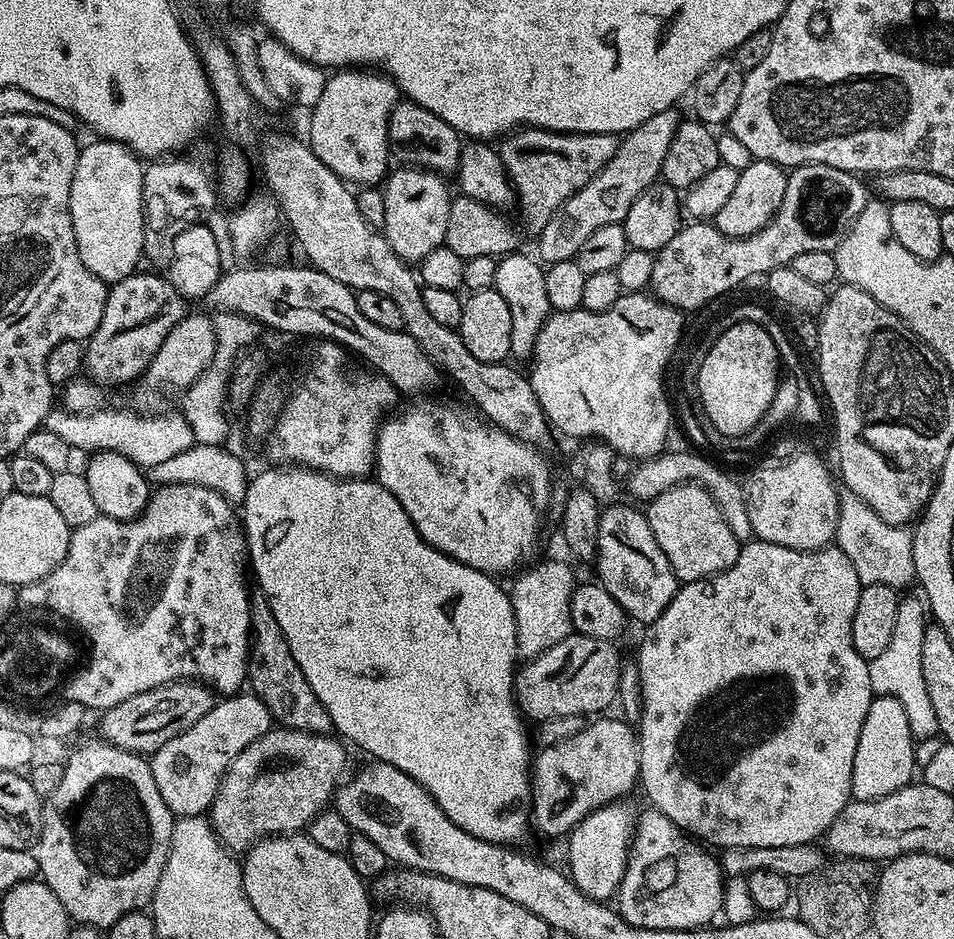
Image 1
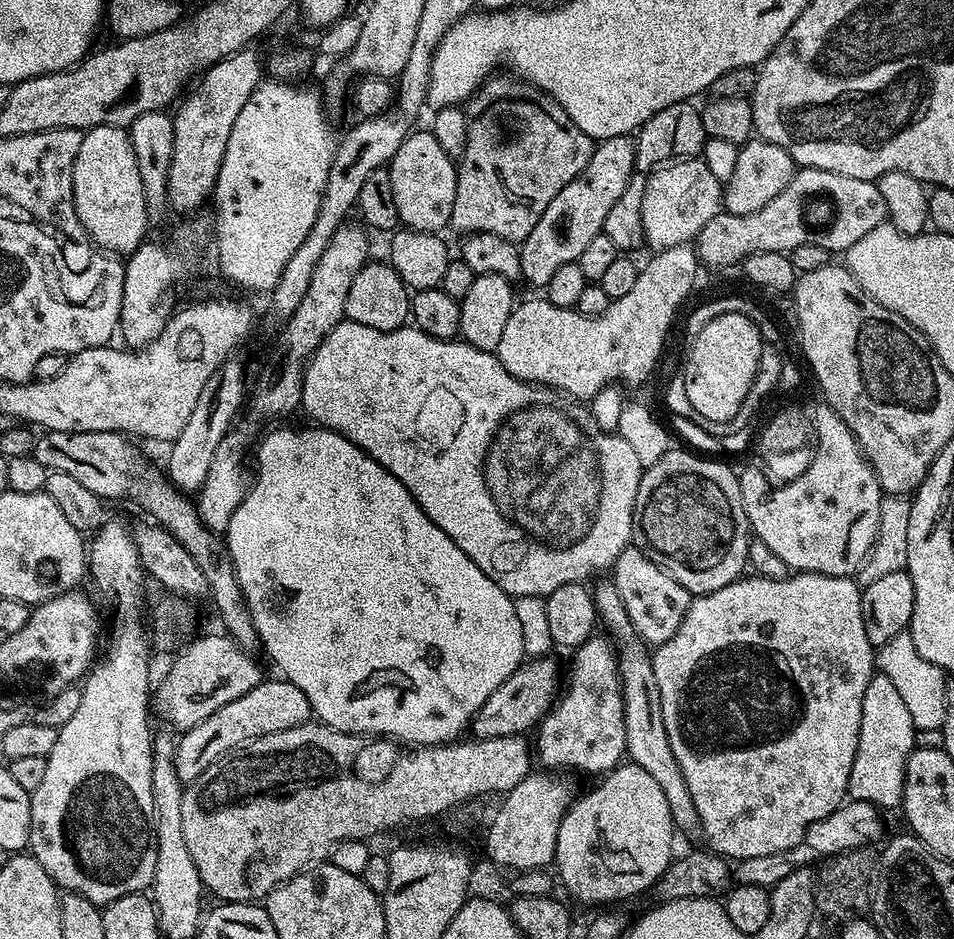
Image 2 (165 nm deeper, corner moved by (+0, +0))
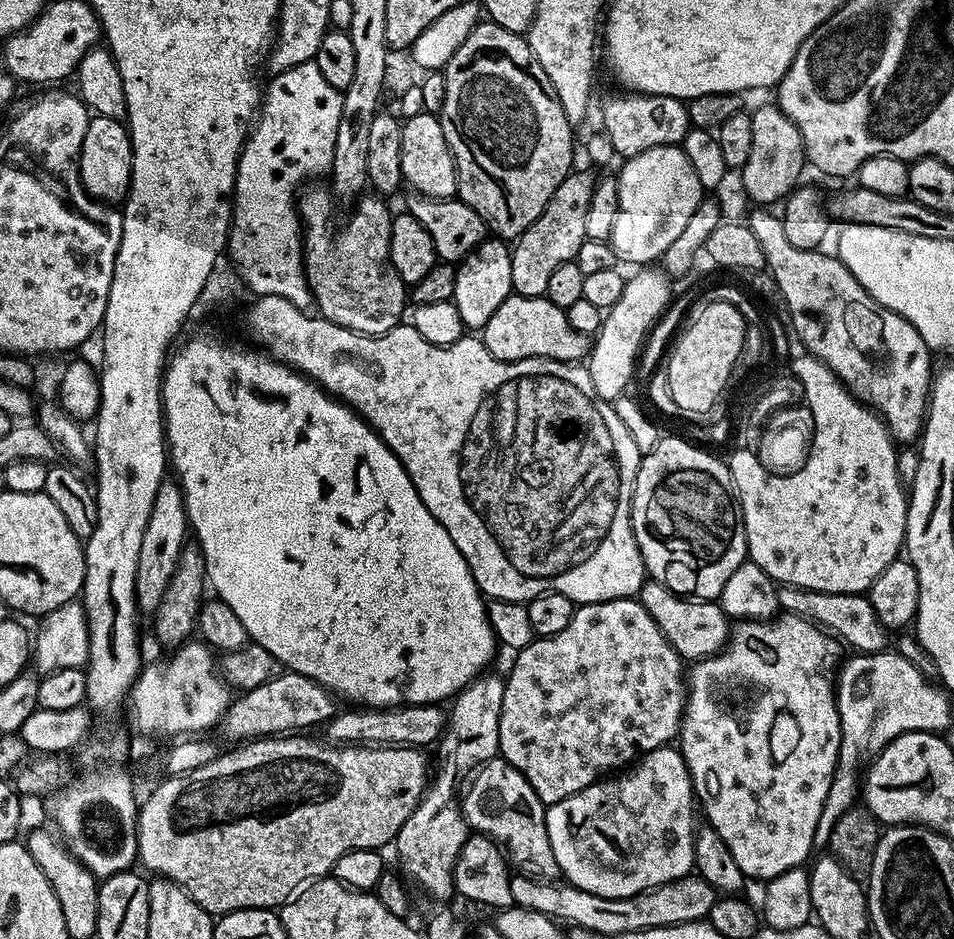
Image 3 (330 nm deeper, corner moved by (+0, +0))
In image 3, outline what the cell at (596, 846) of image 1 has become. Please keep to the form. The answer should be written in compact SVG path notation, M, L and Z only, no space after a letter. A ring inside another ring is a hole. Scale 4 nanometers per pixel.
M665 746L644 753L627 770L621 771L611 778L601 778L595 784L586 786L586 790L582 790L573 796L562 798L562 802L547 805L545 814L546 829L549 834L551 849L554 850L554 857L557 858L558 866L560 867L560 876L575 888L581 888L595 896L633 896L639 892L657 888L666 882L678 880L683 876L689 875L694 868L694 838L698 827L698 816L696 820L695 814L692 813L692 804L694 808L692 778L688 773L684 756L680 753L679 747Z

